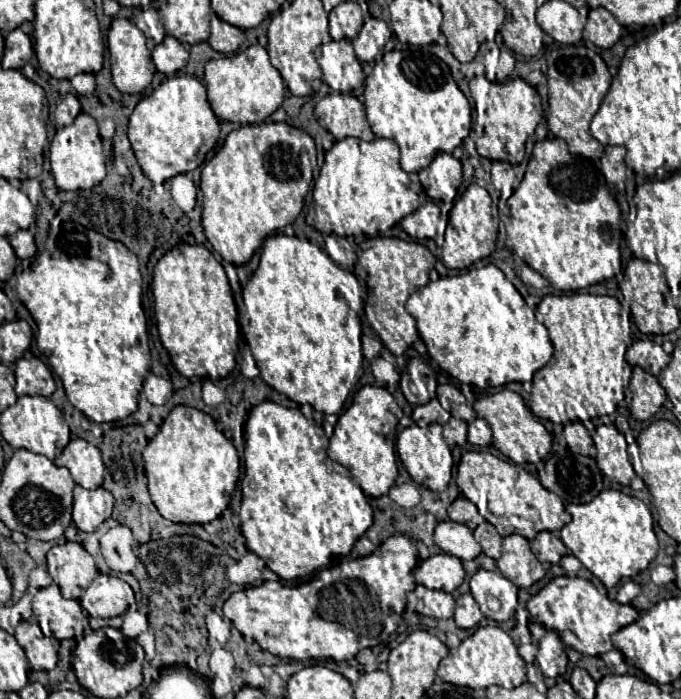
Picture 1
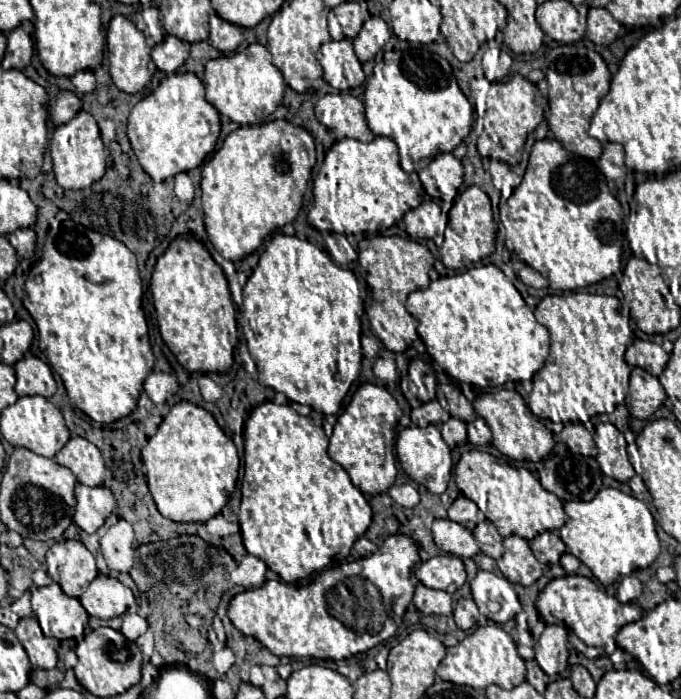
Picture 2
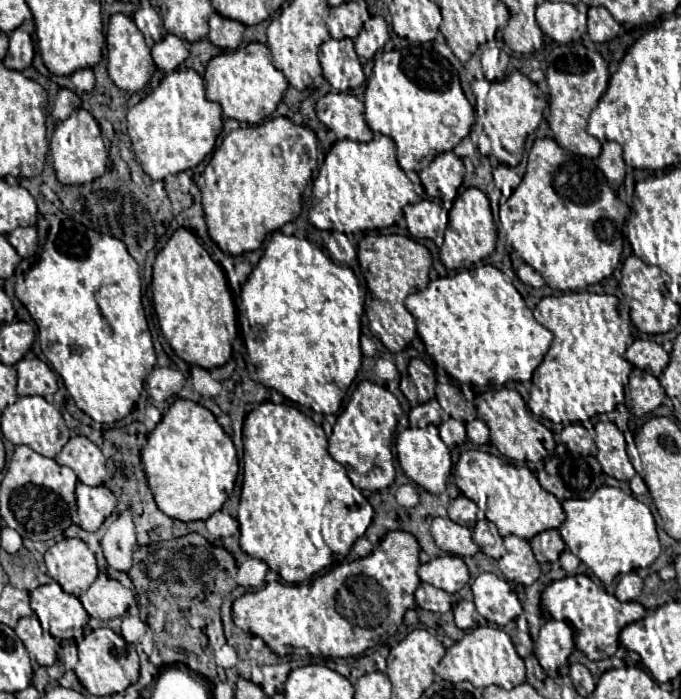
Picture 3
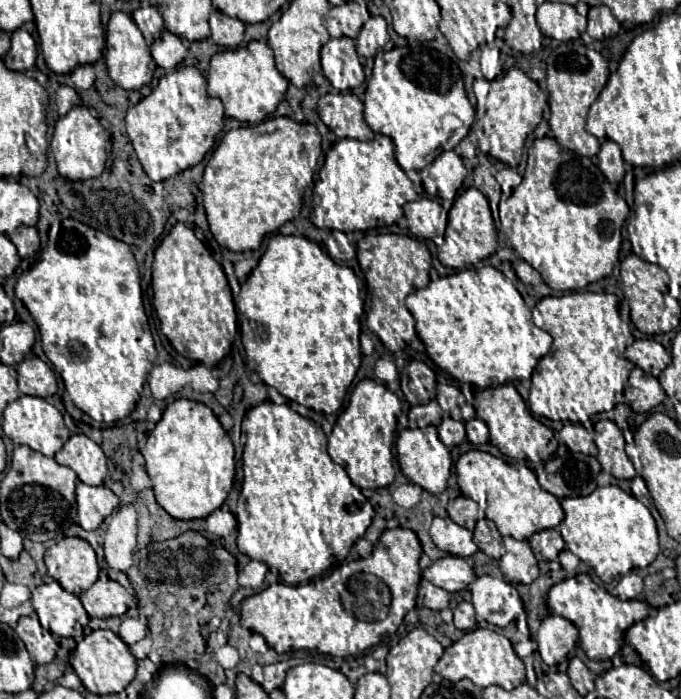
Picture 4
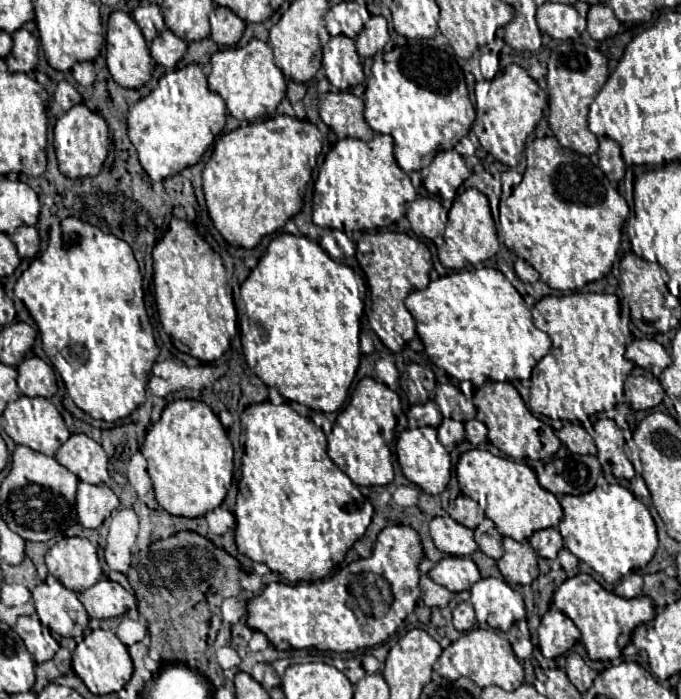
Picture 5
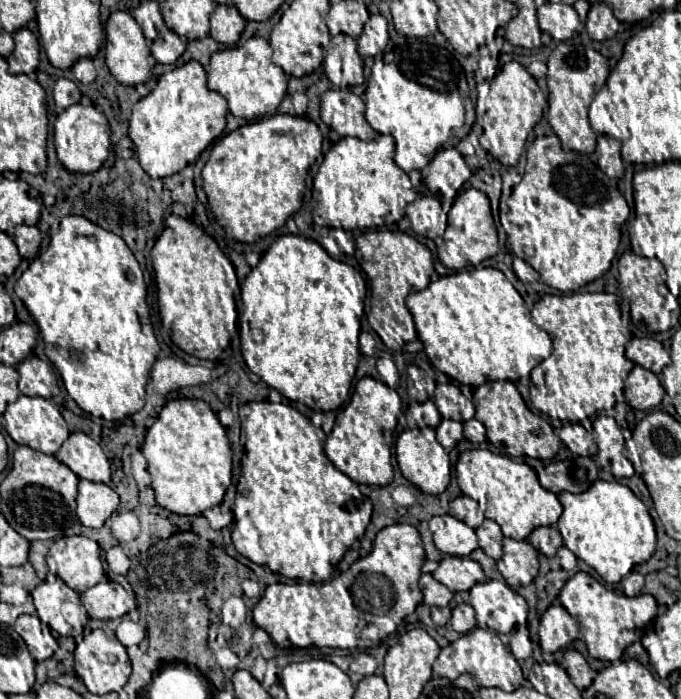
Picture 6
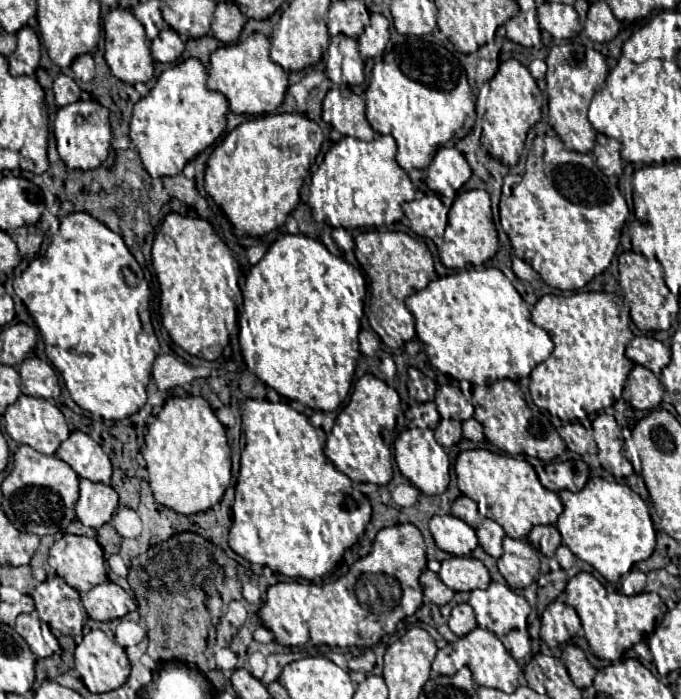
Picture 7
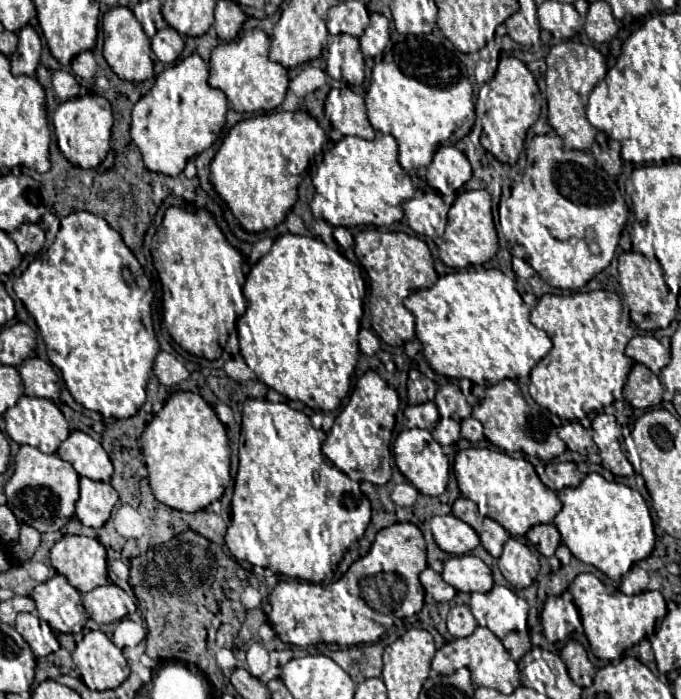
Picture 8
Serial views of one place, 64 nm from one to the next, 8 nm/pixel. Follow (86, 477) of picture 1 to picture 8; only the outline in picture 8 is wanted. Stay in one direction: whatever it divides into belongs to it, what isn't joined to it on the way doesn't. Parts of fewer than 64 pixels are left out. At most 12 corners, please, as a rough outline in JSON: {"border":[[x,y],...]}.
{"border":[[76,430],[56,452],[80,476],[110,482],[112,462]]}

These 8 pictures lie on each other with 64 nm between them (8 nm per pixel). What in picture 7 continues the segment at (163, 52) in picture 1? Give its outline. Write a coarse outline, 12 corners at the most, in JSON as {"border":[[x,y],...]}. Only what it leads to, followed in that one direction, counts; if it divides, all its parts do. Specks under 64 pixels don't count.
{"border":[[172,28],[152,40],[158,62],[176,62],[184,42]]}

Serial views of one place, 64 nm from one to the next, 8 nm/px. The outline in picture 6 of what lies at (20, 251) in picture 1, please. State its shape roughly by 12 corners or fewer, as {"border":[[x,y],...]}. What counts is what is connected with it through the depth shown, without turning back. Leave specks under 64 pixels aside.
{"border":[[18,226],[14,242],[23,259],[38,256],[42,235],[38,226]]}

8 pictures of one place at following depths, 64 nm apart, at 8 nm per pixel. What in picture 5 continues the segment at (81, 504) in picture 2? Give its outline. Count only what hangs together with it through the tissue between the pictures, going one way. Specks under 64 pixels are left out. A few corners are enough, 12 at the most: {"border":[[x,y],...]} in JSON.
{"border":[[78,484],[76,514],[84,528],[100,528],[118,508],[104,484]]}

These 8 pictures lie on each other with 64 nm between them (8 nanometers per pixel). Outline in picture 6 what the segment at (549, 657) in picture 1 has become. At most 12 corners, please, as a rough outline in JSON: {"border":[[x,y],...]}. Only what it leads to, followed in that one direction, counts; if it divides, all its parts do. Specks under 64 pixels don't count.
{"border":[[562,604],[542,614],[538,634],[546,652],[558,652],[580,636]]}

